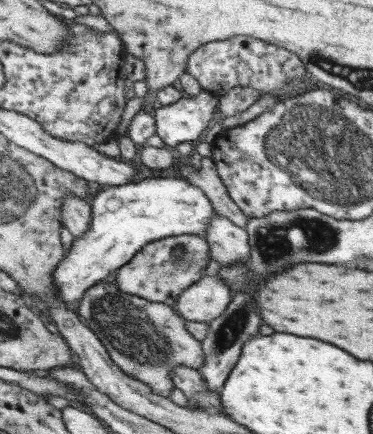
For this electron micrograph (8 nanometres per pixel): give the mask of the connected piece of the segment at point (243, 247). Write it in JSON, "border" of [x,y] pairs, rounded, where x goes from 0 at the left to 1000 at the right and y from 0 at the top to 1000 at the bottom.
{"border":[[[579,493],[566,528],[547,541],[566,567],[566,588],[584,611],[665,601],[668,560],[654,525]]]}

